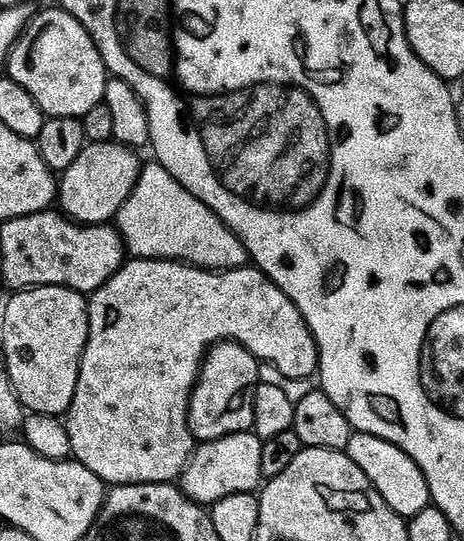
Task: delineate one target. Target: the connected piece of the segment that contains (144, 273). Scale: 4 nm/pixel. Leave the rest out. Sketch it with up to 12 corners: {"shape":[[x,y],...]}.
{"shape":[[254,204],[326,264],[326,292],[259,268],[127,259],[89,297],[64,423],[96,478],[174,484],[207,352],[319,371],[338,244]]}

